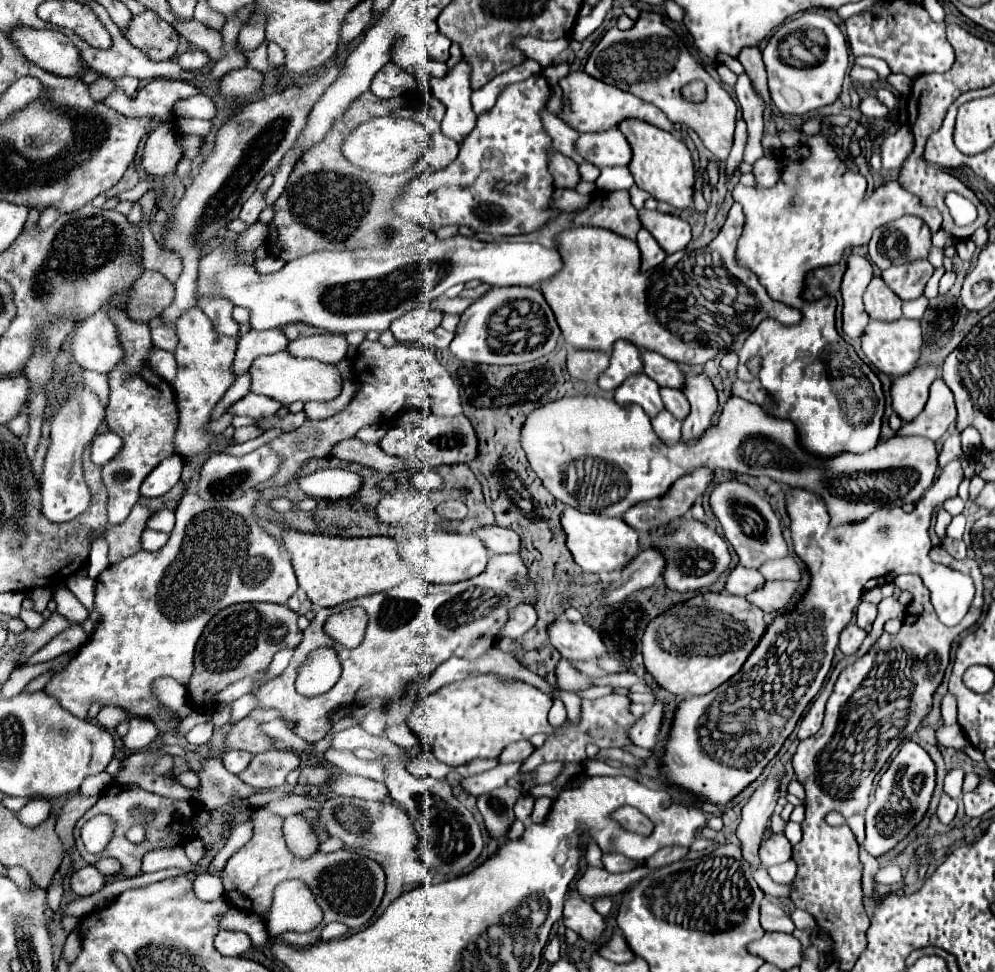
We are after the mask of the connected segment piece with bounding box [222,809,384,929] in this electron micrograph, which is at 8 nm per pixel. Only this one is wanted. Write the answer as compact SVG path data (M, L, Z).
M256 809L252 813L252 821L254 821L254 835L250 843L246 843L226 861L222 877L226 897L230 897L230 901L238 909L262 915L272 903L273 892L278 883L288 879L300 879L306 881L308 887L312 887L316 903L320 905L320 909L324 909L322 929L334 921L344 923L352 929L358 929L366 921L370 921L384 895L384 871L376 861L346 849L334 853L316 851L308 859L296 859L294 855L290 855L284 843L282 817L266 809Z

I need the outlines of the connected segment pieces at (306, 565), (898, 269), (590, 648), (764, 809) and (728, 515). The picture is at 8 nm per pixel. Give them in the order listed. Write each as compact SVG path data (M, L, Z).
M282 529L282 541L286 551L292 555L292 567L296 571L298 585L318 607L334 607L362 595L390 589L404 581L410 573L400 563L396 543L390 537L348 539Z
M916 259L912 263L890 267L882 271L880 277L900 299L916 299L922 295L924 285L932 277L932 273L934 273L934 267L928 261Z
M556 619L548 625L548 635L552 647L564 659L596 659L606 655L606 647L592 627L586 623L572 623Z
M766 779L750 797L750 801L742 807L742 819L736 827L736 837L742 843L742 855L744 861L750 863L750 867L756 871L762 867L762 861L758 857L760 843L766 833L768 819L776 807L778 799L778 779Z
M738 479L720 481L710 491L710 507L712 507L716 519L722 525L724 537L734 547L734 551L736 551L736 555L738 555L738 559L744 567L758 569L768 559L778 559L778 557L792 555L792 553L788 553L788 545L782 539L780 519L774 515L770 503L764 497L760 497L746 483L742 483Z

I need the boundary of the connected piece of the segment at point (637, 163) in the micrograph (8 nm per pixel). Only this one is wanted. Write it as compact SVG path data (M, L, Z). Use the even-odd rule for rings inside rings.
M624 119L618 129L624 133L632 147L632 163L628 163L628 171L632 173L636 185L648 191L658 201L666 201L678 209L690 207L696 171L688 147L676 135L660 131L658 127L652 127L650 123L644 123L640 119Z

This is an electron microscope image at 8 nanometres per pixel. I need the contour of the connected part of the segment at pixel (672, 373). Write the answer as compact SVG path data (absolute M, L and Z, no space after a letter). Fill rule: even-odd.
M642 349L642 363L642 373L652 377L660 387L682 387L682 369L678 367L678 363L646 349Z

